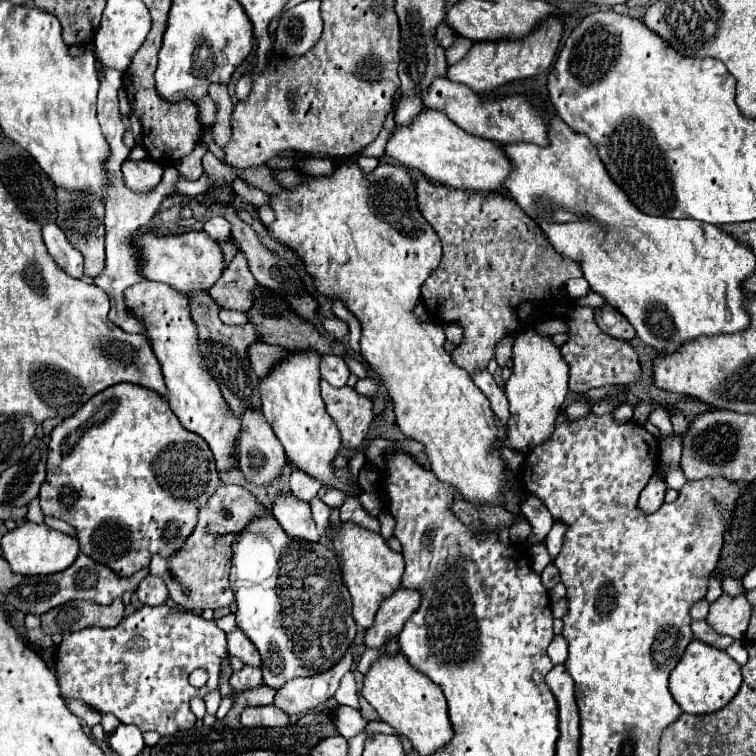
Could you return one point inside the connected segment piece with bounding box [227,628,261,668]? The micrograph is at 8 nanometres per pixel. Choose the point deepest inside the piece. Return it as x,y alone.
240,646

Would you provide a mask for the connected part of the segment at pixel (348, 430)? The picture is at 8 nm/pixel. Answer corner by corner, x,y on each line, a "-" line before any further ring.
321,380
321,396
327,406
327,414
341,430
343,448
357,450
363,446
373,420
373,402
355,392
355,388
333,388
325,380

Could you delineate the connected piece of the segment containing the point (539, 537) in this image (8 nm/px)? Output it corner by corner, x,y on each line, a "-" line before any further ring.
527,494
521,502
521,514
529,520
529,524
533,528
533,532
529,536
529,542
531,544
543,542
545,536
549,534
551,526
553,526
553,520
551,520
551,514
547,512
547,506
543,506
537,496

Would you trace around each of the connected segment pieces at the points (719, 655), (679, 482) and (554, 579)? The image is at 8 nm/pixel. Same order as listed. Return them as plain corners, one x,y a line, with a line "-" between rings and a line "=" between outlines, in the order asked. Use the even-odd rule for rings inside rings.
693,640
669,676
669,690
687,714
711,714
727,706
741,686
741,666
725,650
=
665,466
665,470
667,470
667,478
665,478
667,486
669,486
669,488
675,488
677,492
681,492
683,486
687,484
687,478
683,476
681,468
669,468
669,466
=
549,564
549,566
541,572
541,580
543,580
543,586
545,586
547,590
551,590
551,588
559,582
559,570
557,570
553,564

